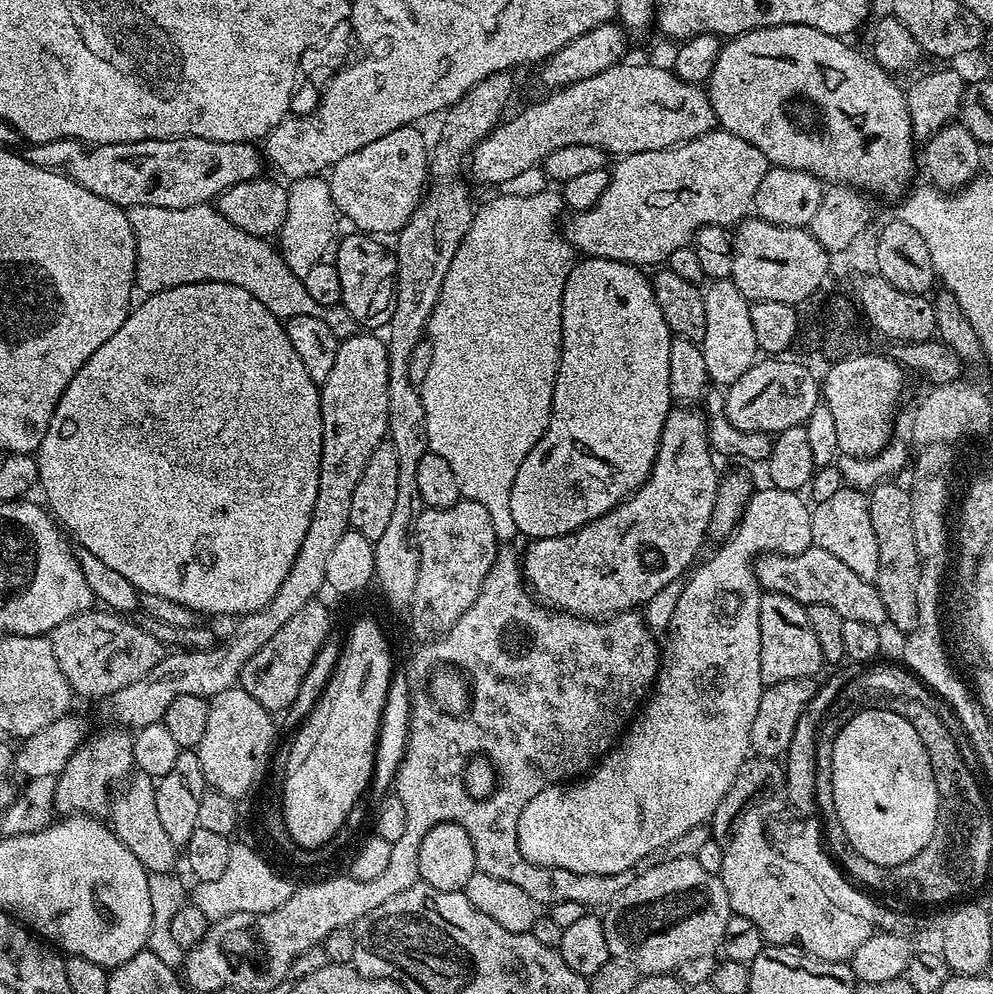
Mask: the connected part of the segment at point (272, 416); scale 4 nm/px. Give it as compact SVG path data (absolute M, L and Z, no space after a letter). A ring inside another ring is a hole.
M207 280L205 284L187 284L167 288L161 292L145 295L143 299L144 301L140 305L137 303L129 311L126 322L122 322L122 326L118 326L114 338L102 342L102 346L98 346L98 350L94 350L94 354L90 354L90 358L84 363L82 370L78 370L78 374L74 374L74 378L70 378L70 386L66 386L58 406L54 410L54 418L50 418L50 430L46 430L46 438L42 438L40 450L34 456L39 476L38 488L44 491L44 496L48 499L47 507L53 517L62 525L63 531L77 545L80 543L79 547L83 551L94 554L94 558L102 558L102 562L106 562L106 566L118 570L118 574L122 574L122 578L127 578L141 594L162 594L162 598L170 598L170 602L178 602L197 614L209 612L212 616L239 618L248 616L252 612L261 612L270 602L270 598L274 598L274 594L278 594L278 586L282 586L282 582L286 582L286 574L290 574L290 566L294 566L294 558L298 558L302 538L306 538L306 530L310 530L314 498L318 498L318 474L320 473L320 451L322 450L319 387L310 378L310 374L306 374L306 366L302 366L302 358L298 358L298 350L294 350L294 346L290 346L290 338L286 334L283 323L277 320L274 314L270 314L270 310L266 310L266 306L262 306L262 302L258 302L258 298L254 298L246 290L242 290L238 286Z

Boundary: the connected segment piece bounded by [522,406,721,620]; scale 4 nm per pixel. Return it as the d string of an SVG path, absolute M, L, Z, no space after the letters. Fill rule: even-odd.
M674 406L668 411L666 426L662 428L662 438L658 446L658 454L654 458L654 466L650 470L648 480L636 492L632 493L627 500L623 500L614 510L610 510L602 518L582 526L577 532L571 532L565 536L555 536L554 538L542 538L532 540L529 548L522 552L522 575L531 591L541 604L569 616L582 616L585 620L600 620L601 618L611 618L618 612L631 612L647 604L662 586L670 586L670 582L680 580L693 567L696 555L700 552L704 540L708 536L710 518L714 514L714 502L716 501L716 491L720 485L721 477L716 476L716 464L711 444L708 441L708 422L703 411L692 406Z

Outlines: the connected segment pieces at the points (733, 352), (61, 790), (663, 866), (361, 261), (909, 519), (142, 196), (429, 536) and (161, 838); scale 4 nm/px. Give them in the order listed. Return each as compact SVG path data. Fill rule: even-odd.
M731 278L714 280L703 289L706 302L706 334L702 341L708 379L713 385L732 384L758 359L754 326L750 323L750 302Z
M111 727L105 732L96 732L93 736L91 733L84 743L77 746L70 762L66 762L66 766L56 777L57 792L53 802L57 813L100 814L103 808L105 811L109 807L112 783L120 779L123 781L133 771L132 736L123 727Z
M695 855L673 856L661 861L637 874L634 882L615 896L602 912L609 953L628 960L645 976L675 973L689 958L715 953L720 948L722 934L726 934L726 922L734 915L723 880L698 866Z
M355 230L349 233L349 236L341 235L334 248L334 263L338 279L342 281L340 304L353 320L368 327L365 329L383 329L392 316L396 301L396 257L380 245L383 243L377 237Z
M885 482L874 486L867 493L870 510L870 526L874 528L874 539L878 542L878 574L874 581L882 606L886 606L887 623L896 628L911 629L916 622L916 591L920 577L918 546L914 546L914 518L912 517L912 492L904 489L900 482Z
M175 136L173 140L135 140L133 144L97 144L89 146L83 140L55 140L41 144L28 144L23 149L24 159L34 166L51 172L63 172L78 186L114 202L125 210L134 206L162 206L163 208L189 208L195 204L215 201L223 192L238 183L259 177L262 152L255 143L214 142L210 138Z
M461 498L458 503L449 508L425 508L418 518L416 527L416 545L420 551L418 566L418 582L414 586L414 598L410 615L412 615L412 632L421 636L421 641L427 642L444 635L474 606L478 594L482 590L482 582L486 582L486 574L490 574L490 566L494 566L498 551L498 541L494 534L494 522L480 502Z
M136 774L124 786L125 788L120 793L118 793L119 791L115 793L110 804L110 813L112 812L110 827L112 831L138 858L138 862L142 862L142 866L147 868L149 873L172 872L175 869L178 846L174 842L170 842L170 837L166 835L162 821L158 818L156 784L153 777Z

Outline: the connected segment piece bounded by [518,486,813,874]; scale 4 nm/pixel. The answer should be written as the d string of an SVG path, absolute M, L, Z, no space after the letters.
M764 486L761 492L760 489L753 491L732 535L717 547L721 548L705 564L697 563L691 569L690 575L683 581L684 589L678 598L678 607L674 609L674 618L670 618L670 626L666 629L668 641L663 641L662 644L662 659L660 670L656 673L654 691L639 709L638 715L629 723L612 751L603 757L587 775L573 779L571 782L561 782L543 788L541 792L534 794L534 798L530 798L530 802L526 802L526 806L522 806L522 814L518 814L518 846L520 852L532 864L570 870L574 874L622 874L622 870L635 869L636 863L646 859L651 852L659 853L670 842L682 838L686 830L694 830L694 826L707 825L711 821L722 794L730 790L742 762L750 755L750 726L754 722L754 714L758 714L758 702L766 687L760 673L762 634L758 626L758 606L762 589L756 580L754 561L756 557L766 552L781 552L784 556L793 556L813 547L812 508L807 499L804 499L805 501L800 499L804 498L799 492L787 492L771 486Z

